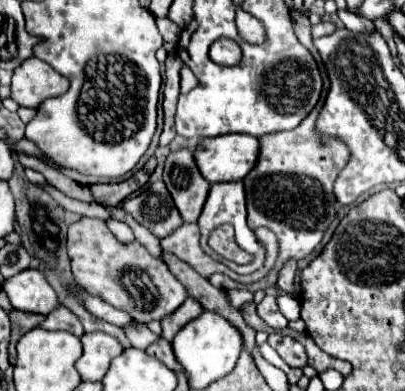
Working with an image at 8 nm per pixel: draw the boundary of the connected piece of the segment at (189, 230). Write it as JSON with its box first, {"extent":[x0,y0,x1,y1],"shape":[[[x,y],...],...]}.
{"extent":[161,224,239,280],"shape":[[[183,224],[179,230],[175,230],[173,234],[165,236],[161,240],[161,248],[165,252],[171,252],[173,256],[181,258],[183,262],[187,262],[193,270],[197,270],[201,276],[209,278],[215,272],[227,274],[229,278],[237,280],[239,274],[231,272],[227,266],[215,262],[211,256],[207,256],[201,246],[199,246],[199,228],[197,224]]]}

